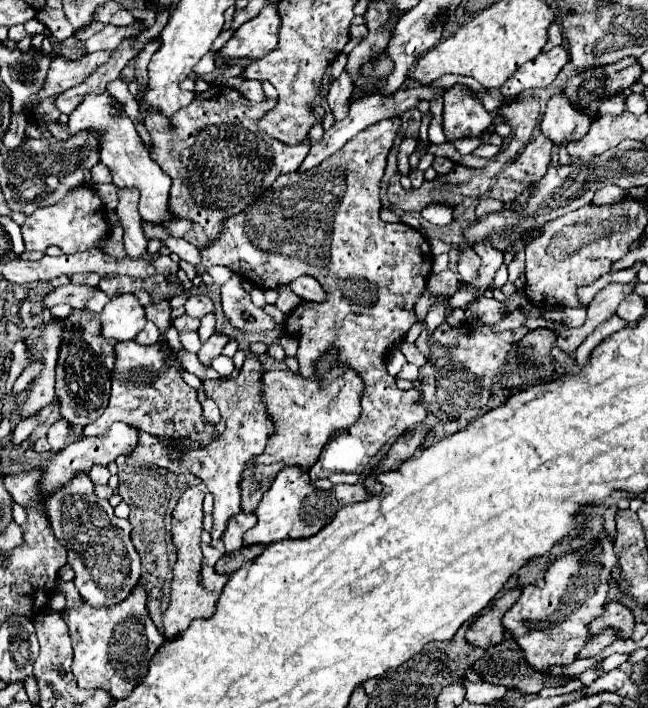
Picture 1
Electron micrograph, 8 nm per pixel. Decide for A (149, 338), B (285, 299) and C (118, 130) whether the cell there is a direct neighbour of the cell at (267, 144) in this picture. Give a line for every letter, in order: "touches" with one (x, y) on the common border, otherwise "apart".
A: apart
B: apart
C: touches (170, 182)

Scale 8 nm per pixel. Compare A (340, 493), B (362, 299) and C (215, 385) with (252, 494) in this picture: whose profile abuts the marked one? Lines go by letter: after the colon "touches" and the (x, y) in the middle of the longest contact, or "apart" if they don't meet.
A: apart
B: touches (359, 399)
C: touches (265, 445)

